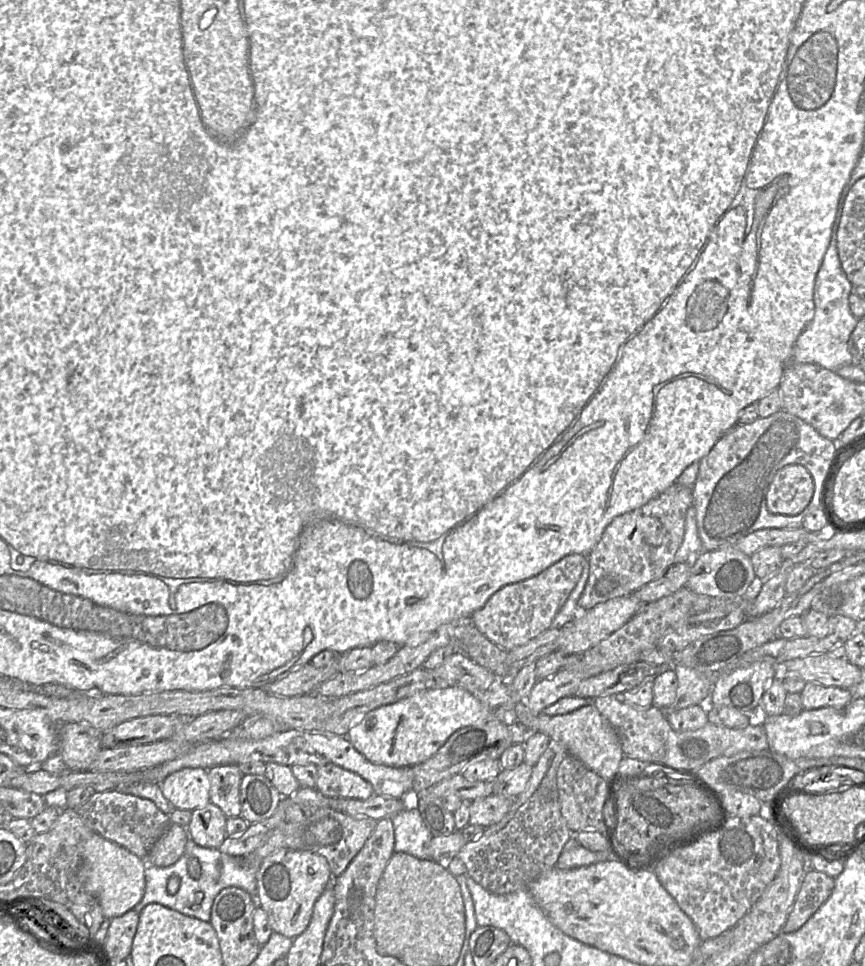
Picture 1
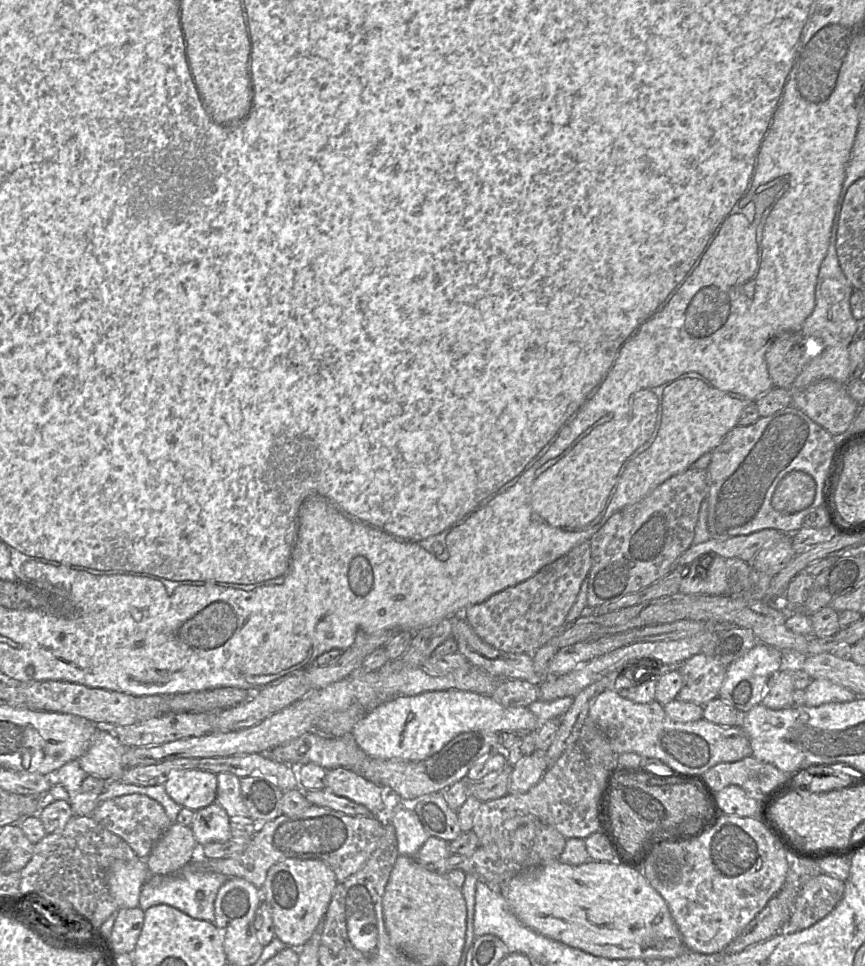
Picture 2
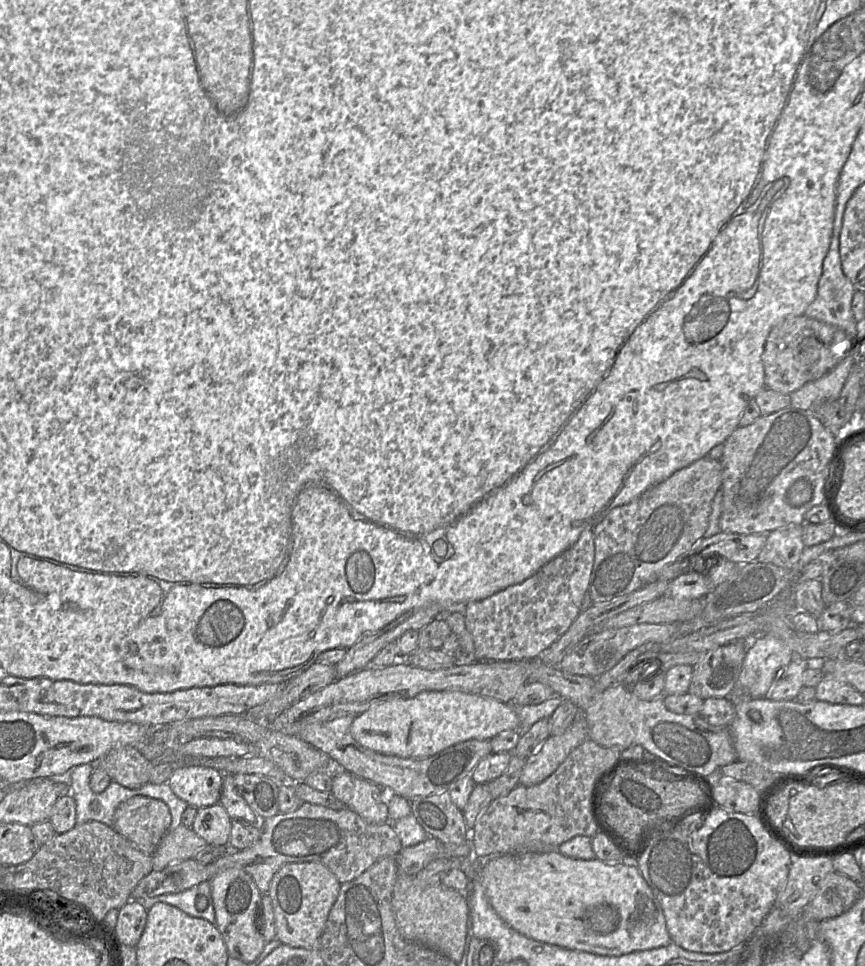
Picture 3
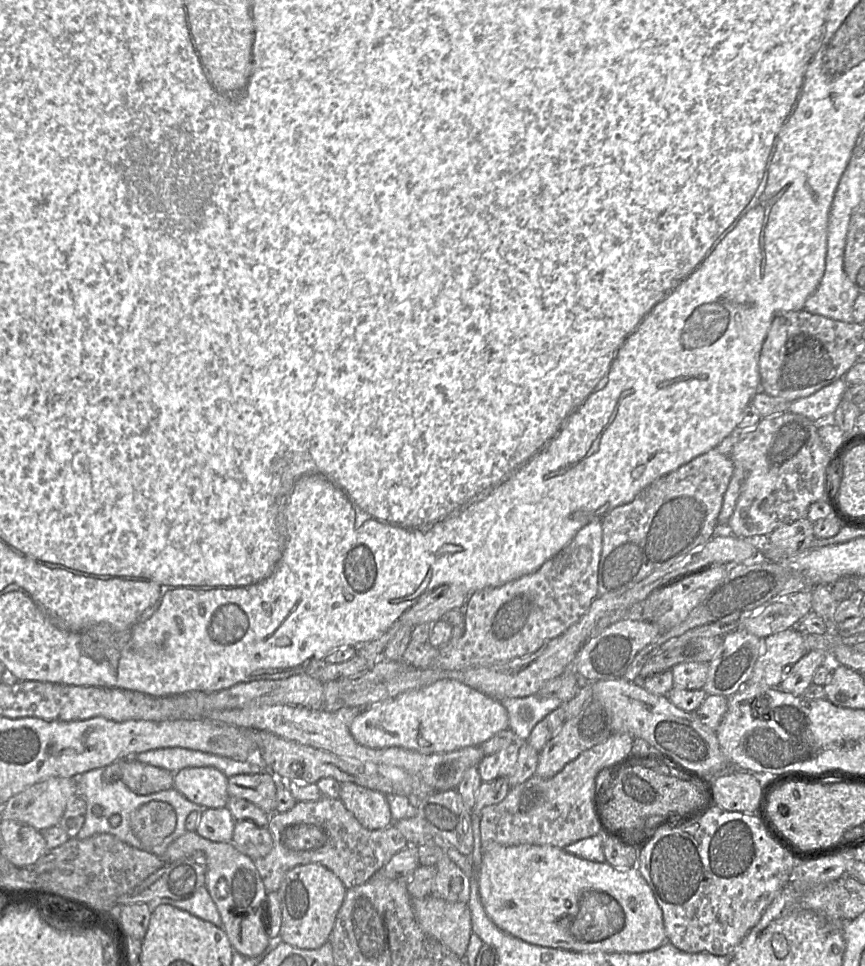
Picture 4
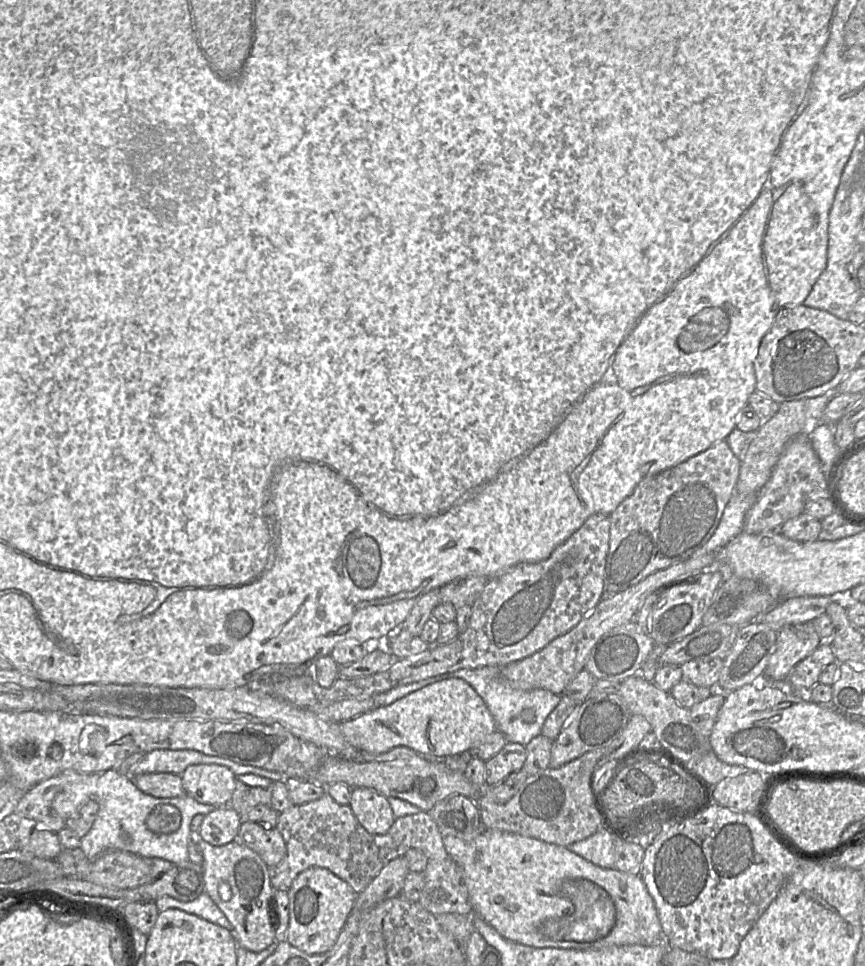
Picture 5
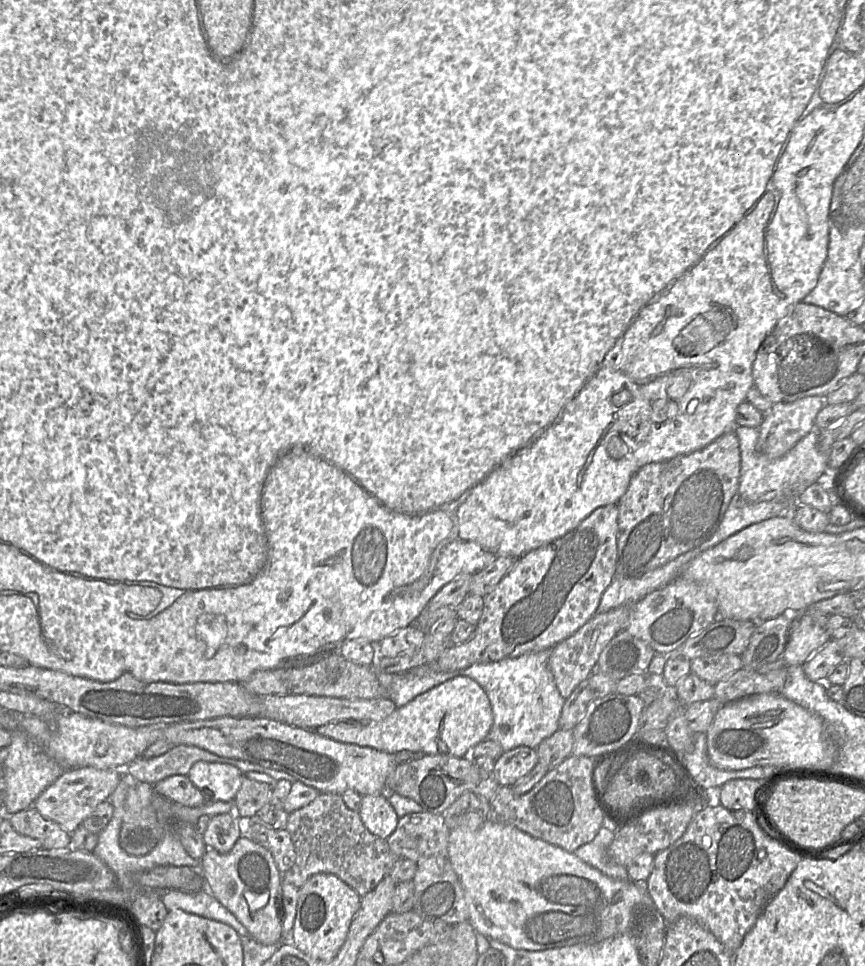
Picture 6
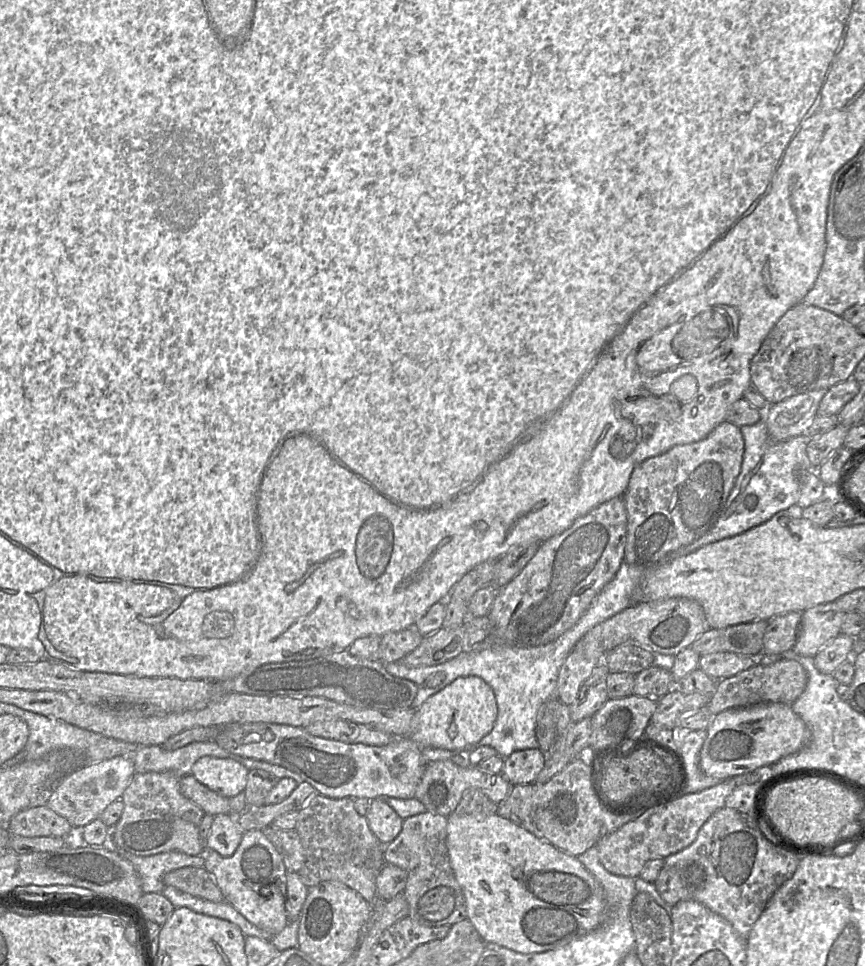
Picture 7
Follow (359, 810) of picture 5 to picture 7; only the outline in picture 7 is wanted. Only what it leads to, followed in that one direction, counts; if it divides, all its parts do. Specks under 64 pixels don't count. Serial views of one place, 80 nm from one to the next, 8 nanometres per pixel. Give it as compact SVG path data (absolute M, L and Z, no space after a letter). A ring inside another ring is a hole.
M381 798L371 800L370 809L365 817L371 831L383 845L392 842L403 827L403 819Z

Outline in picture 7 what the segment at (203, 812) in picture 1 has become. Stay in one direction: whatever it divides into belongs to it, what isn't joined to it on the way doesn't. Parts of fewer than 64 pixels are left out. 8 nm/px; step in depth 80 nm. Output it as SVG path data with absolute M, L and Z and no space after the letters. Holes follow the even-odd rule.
M229 813L216 815L213 818L205 846L222 857L230 857L240 845L243 832L238 828L236 818Z

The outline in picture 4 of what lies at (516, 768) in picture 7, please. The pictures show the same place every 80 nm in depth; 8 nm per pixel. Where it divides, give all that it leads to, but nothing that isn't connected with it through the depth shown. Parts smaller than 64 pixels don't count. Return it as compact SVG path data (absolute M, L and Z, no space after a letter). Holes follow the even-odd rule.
M520 741L512 743L495 754L484 756L478 770L483 782L500 777L509 777L515 770L520 750Z

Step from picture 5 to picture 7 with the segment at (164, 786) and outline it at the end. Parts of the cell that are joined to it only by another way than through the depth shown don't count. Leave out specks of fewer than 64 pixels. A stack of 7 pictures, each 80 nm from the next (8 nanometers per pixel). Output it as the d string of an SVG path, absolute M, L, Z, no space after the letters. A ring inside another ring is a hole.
M191 774L180 778L179 787L181 794L198 805L205 814L216 816L230 812L229 798L210 790Z

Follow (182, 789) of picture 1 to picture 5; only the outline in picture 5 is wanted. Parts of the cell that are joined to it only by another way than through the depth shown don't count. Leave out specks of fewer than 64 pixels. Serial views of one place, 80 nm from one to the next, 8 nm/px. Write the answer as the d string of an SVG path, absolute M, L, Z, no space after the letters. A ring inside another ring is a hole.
M194 764L181 775L187 795L200 803L214 806L229 805L236 783L235 774L218 764Z

